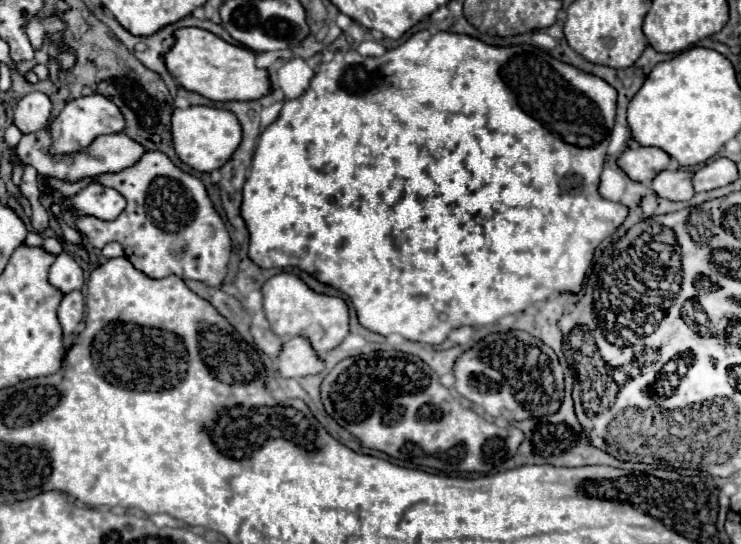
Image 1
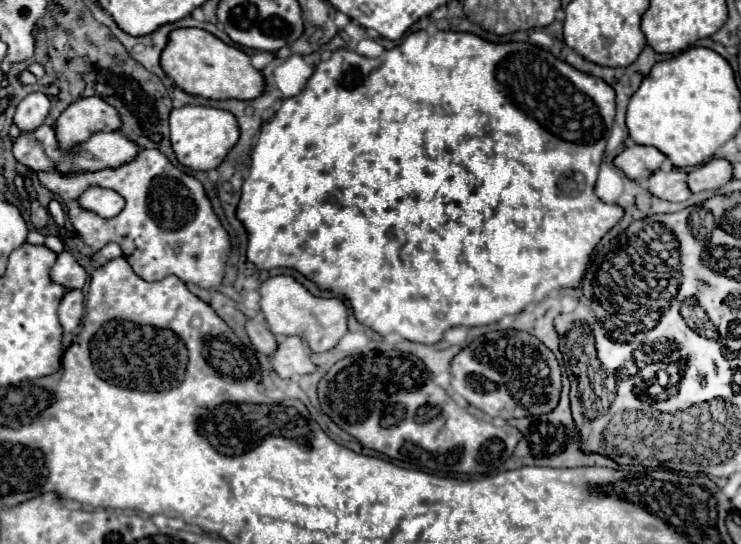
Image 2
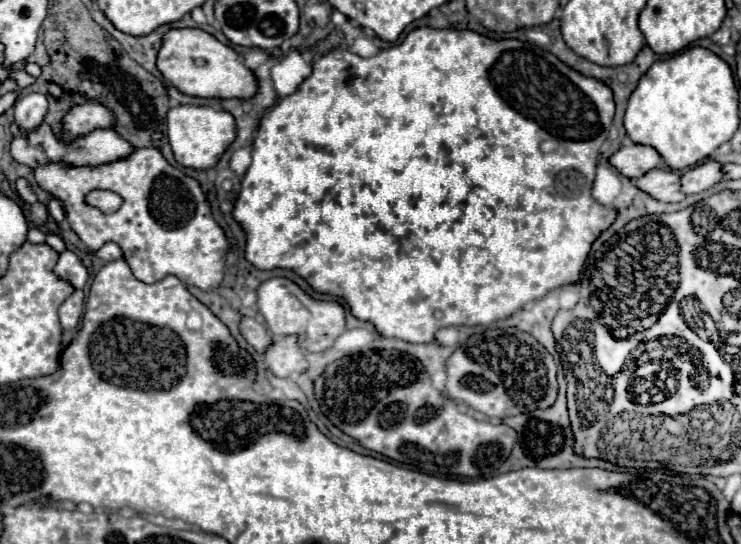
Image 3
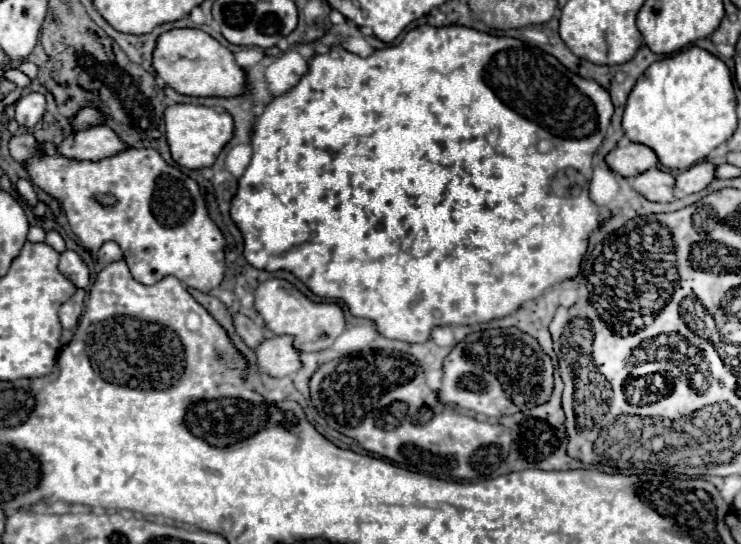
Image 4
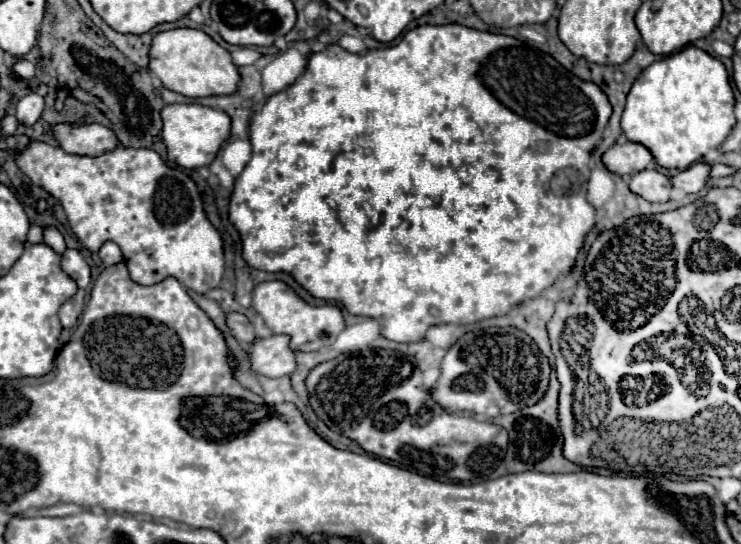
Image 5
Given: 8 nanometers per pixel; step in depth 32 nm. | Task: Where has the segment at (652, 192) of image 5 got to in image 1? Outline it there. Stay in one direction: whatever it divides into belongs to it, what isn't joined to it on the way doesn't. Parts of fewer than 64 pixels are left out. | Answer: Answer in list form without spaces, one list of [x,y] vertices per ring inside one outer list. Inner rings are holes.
[[[664,170],[656,180],[650,182],[652,190],[660,198],[668,200],[690,200],[696,192],[692,186],[692,176],[694,172],[690,170]]]

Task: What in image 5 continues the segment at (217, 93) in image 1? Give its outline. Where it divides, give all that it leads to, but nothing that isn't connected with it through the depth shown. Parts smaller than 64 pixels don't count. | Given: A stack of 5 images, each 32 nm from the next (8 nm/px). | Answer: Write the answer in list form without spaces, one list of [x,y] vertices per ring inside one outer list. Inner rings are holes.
[[[174,28],[156,34],[156,40],[152,42],[152,64],[148,70],[158,76],[166,88],[190,98],[234,94],[240,84],[240,72],[232,62],[230,52],[206,32],[194,28]]]

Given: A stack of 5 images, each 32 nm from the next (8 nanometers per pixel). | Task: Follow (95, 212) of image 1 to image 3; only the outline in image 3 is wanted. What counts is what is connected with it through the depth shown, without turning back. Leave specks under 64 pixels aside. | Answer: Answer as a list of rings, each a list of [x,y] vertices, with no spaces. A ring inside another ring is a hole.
[[[92,190],[86,194],[86,204],[102,214],[114,214],[122,206],[122,198],[110,190]]]

